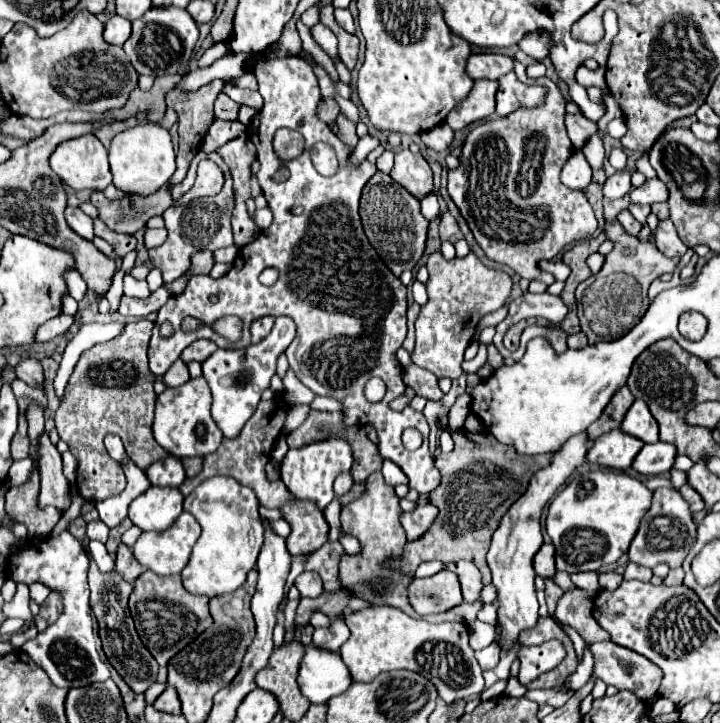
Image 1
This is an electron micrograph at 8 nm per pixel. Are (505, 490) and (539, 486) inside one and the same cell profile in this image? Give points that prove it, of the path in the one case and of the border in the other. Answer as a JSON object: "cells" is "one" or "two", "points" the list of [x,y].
{"cells":"two","points":[[491,543],[492,536],[498,529],[504,514],[508,512],[510,506],[520,496],[525,494],[532,476],[538,470],[550,464],[553,453]]}

